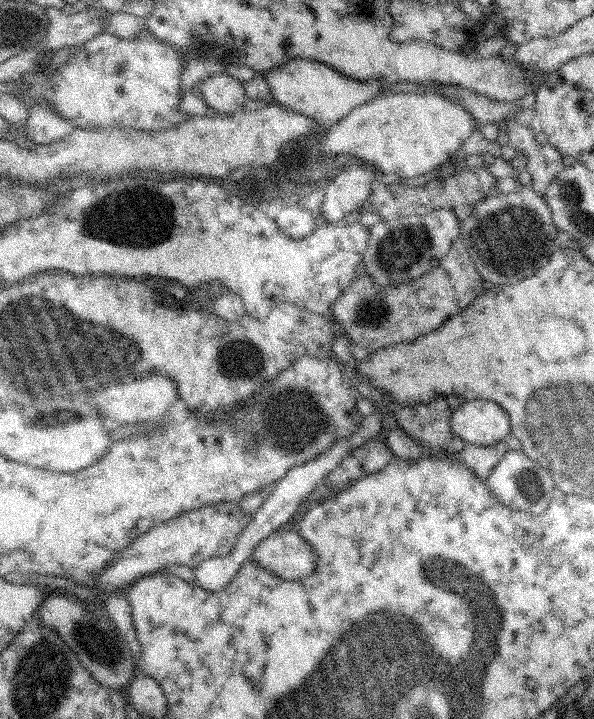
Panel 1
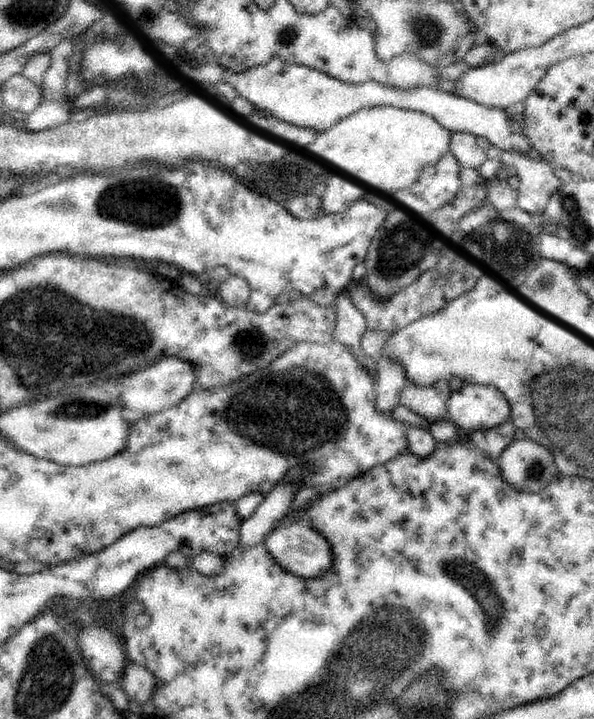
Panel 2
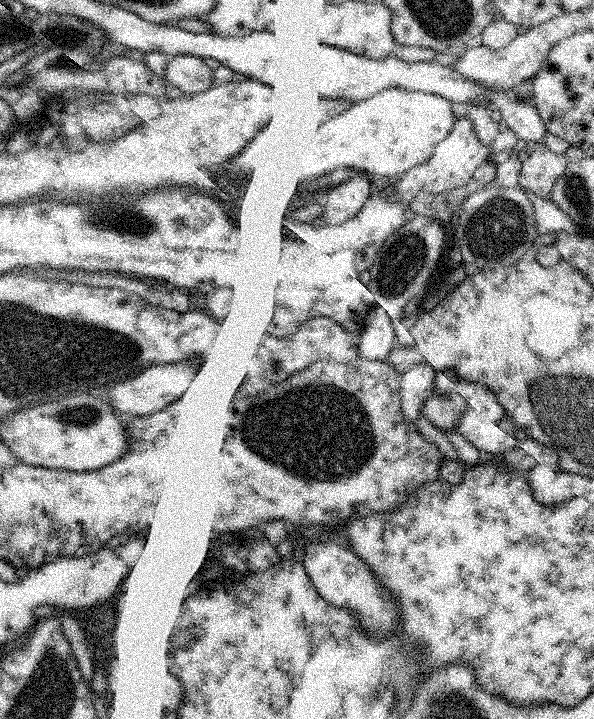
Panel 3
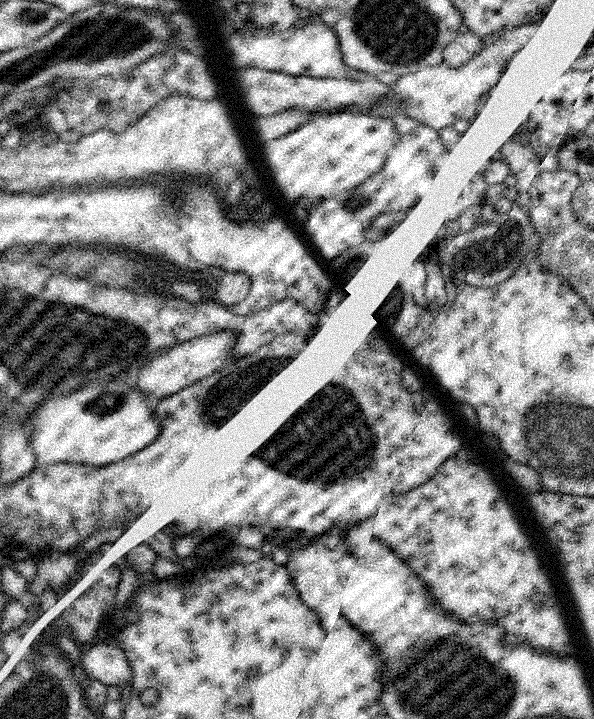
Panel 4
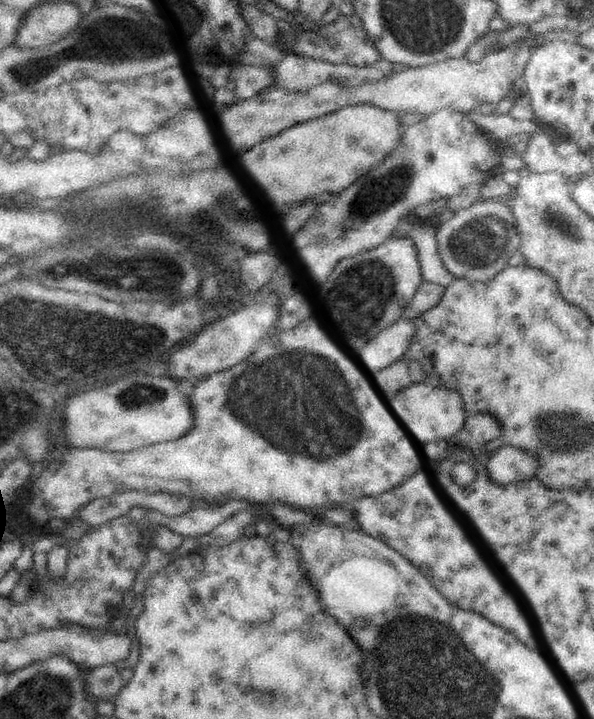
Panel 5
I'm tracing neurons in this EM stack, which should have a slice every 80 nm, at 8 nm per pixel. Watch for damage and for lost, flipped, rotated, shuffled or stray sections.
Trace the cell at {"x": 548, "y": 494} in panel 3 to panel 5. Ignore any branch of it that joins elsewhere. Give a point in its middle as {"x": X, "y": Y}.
{"x": 507, "y": 466}

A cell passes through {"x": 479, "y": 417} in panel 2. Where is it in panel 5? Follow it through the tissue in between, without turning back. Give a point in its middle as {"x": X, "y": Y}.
{"x": 428, "y": 412}

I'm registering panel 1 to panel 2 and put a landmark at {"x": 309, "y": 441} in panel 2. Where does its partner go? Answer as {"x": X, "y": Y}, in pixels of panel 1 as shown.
{"x": 303, "y": 449}

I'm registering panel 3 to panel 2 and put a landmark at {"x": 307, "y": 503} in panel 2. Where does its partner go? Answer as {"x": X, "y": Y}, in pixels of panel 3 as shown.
{"x": 333, "y": 525}

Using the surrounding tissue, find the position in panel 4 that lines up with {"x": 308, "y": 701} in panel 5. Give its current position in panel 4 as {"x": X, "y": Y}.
{"x": 314, "y": 702}

